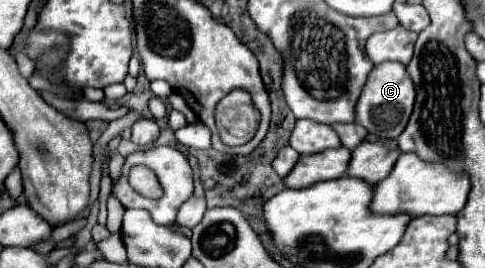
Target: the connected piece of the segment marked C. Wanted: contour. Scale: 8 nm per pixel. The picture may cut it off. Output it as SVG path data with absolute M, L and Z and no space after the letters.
M381 62L369 72L367 84L357 102L357 122L363 124L369 130L369 134L377 134L383 138L397 138L407 126L407 120L413 112L413 102L415 102L415 86L405 66L399 62Z

